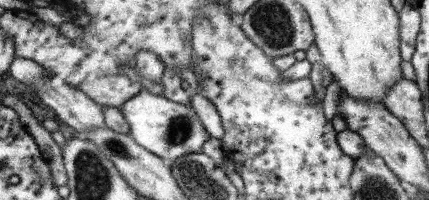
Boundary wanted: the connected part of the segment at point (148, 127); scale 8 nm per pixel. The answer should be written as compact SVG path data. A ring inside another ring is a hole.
M127 64L119 65L119 71L132 81L137 81L141 89L120 105L120 112L128 125L128 135L139 145L157 157L174 161L178 157L201 150L203 141L209 136L201 125L200 119L189 104L184 105L165 99L162 95L154 95L140 82L137 72Z

